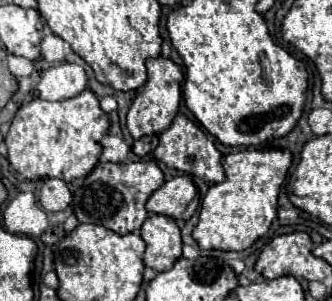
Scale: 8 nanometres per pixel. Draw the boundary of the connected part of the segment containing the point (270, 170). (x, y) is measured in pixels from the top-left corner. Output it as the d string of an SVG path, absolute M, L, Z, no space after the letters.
M244 149L222 159L226 179L212 185L202 201L200 219L192 233L202 249L244 251L268 233L276 211L278 193L292 165L292 153L280 149Z

